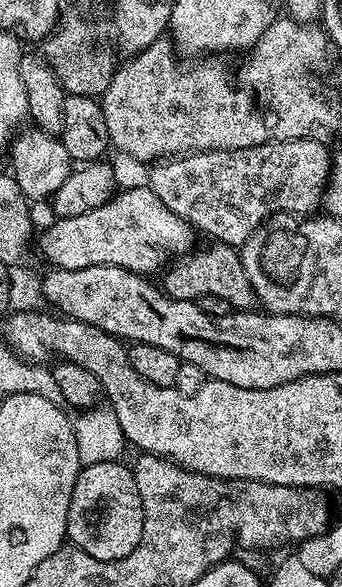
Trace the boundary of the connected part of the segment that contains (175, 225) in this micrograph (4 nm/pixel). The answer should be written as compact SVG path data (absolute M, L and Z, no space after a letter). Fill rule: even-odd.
M150 187L116 192L110 201L93 211L72 218L60 217L52 222L40 237L38 234L37 249L39 245L48 266L69 271L108 265L155 275L151 273L158 274L172 259L192 252L197 245L196 230L181 219L181 215L169 211Z

